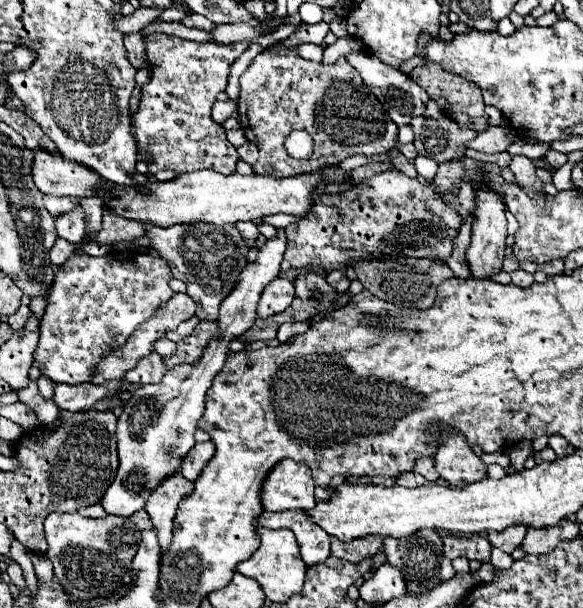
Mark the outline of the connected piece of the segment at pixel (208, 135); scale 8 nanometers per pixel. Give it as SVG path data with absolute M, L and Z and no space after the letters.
M150 33L146 37L146 55L150 63L150 83L142 87L142 99L138 111L132 115L132 135L136 135L136 147L140 161L150 165L150 173L156 175L162 169L172 169L176 173L190 173L198 169L214 169L218 173L234 173L236 161L240 159L236 147L228 143L226 131L218 125L210 111L216 101L216 95L226 89L228 73L232 63L246 51L246 41L222 45L222 43L196 43L180 39L166 33Z

